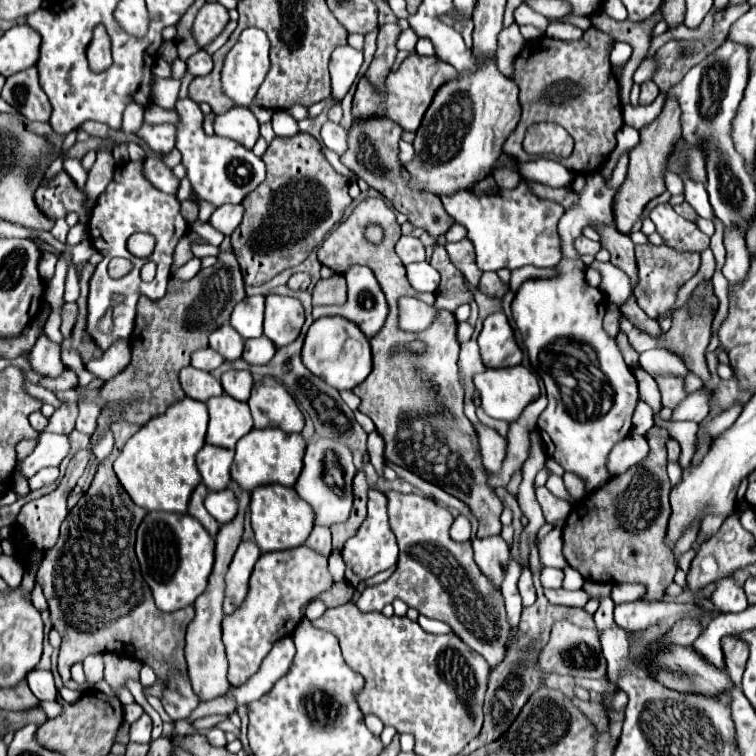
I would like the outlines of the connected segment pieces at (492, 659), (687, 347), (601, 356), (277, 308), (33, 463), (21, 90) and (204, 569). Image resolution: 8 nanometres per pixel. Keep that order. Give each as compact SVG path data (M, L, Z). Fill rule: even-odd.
M388 490L386 498L390 528L396 534L400 548L398 568L386 582L368 586L356 600L356 606L362 612L380 612L394 598L400 598L420 614L448 624L452 632L484 656L490 666L500 664L504 660L506 636L510 632L504 598L496 588L492 588L486 576L478 572L470 542L454 542L450 538L450 526L454 522L452 514L420 494Z
M688 300L688 304L686 304L684 308L680 308L680 310L674 314L672 328L670 328L666 334L658 336L658 338L650 338L650 334L638 330L628 318L622 318L620 328L622 328L622 332L628 336L632 348L634 348L636 352L646 352L646 350L652 350L652 348L666 348L666 350L678 354L678 356L686 362L688 370L694 372L694 374L704 382L704 390L706 390L708 394L712 394L710 388L706 388L706 382L710 380L710 372L708 372L708 366L706 366L706 358L704 358L704 350L706 350L706 346L708 346L708 342L710 342L710 336L712 336L710 308L702 308L702 304L694 304L694 300Z
M562 258L556 266L556 276L526 280L512 300L512 318L520 330L532 368L546 384L548 408L538 418L538 432L544 440L546 454L566 472L578 474L586 484L586 492L592 494L614 478L614 474L608 472L606 462L614 444L624 440L628 434L628 424L638 402L638 382L632 368L626 366L616 340L606 336L602 328L606 296L586 282L584 272L586 264L580 258Z
M266 296L264 310L264 336L274 342L276 348L282 348L294 342L304 324L304 308L300 300L290 296Z
M40 434L40 442L34 448L34 452L30 456L26 456L24 460L18 460L16 470L20 472L22 478L32 478L40 468L46 466L58 466L66 454L68 454L68 436L60 436L60 434Z
M34 66L8 76L2 98L26 120L48 122L50 118L50 102L38 84L38 72Z
M148 512L138 528L136 556L142 576L150 586L156 606L162 612L176 612L194 604L206 590L214 564L214 538L190 514Z

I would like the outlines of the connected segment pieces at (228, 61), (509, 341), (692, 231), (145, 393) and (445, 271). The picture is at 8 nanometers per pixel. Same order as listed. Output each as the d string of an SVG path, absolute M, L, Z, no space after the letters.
M249 27L245 29L238 42L228 52L224 60L224 70L221 72L222 90L240 106L246 106L254 112L254 116L258 118L258 122L270 122L272 114L270 110L264 110L264 108L258 108L258 106L252 106L252 100L262 84L262 80L266 78L268 70L270 70L270 60L268 60L268 50L270 50L270 42L268 42L268 36L264 34L259 28Z
M496 312L484 320L478 346L486 368L518 366L522 362L522 350L514 340L514 332L504 312Z
M658 204L650 212L650 220L654 222L657 233L663 237L664 244L676 252L700 252L710 244L710 238L700 232L694 222L678 216L670 204Z
M220 252L218 264L214 264L210 268L202 268L192 280L178 282L176 288L178 290L172 290L172 280L170 280L168 282L168 292L166 292L164 298L160 298L158 302L142 298L138 302L138 308L136 308L136 326L134 326L134 332L132 332L132 336L128 340L130 348L132 348L130 364L118 376L114 376L108 382L104 382L104 386L98 392L100 398L104 400L102 410L106 406L114 404L114 402L122 402L124 404L124 408L120 412L122 416L116 414L112 418L114 422L124 420L124 422L134 422L134 424L144 426L150 418L154 418L158 414L164 414L166 408L172 402L182 400L186 394L180 388L178 372L180 372L180 368L184 368L184 366L190 364L190 352L194 352L198 348L206 348L210 332L214 332L224 322L228 322L234 306L246 298L244 280L242 280L242 272L240 272L240 266L236 262L236 256L234 254L226 254L226 252Z
M438 246L432 254L432 262L430 262L442 276L440 286L436 292L440 294L448 294L448 298L436 298L436 308L454 312L460 304L472 302L472 292L468 290L462 272L456 270L456 266L450 262L450 258L446 256L446 250L442 246Z

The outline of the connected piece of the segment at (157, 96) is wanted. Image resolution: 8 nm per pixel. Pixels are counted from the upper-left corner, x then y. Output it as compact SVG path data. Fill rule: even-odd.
M152 78L152 100L162 106L162 108L174 108L178 100L178 90L180 90L180 80L164 80L164 78Z

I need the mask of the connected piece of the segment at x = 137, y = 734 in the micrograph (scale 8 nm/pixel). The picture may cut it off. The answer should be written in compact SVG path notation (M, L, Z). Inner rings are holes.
M142 714L130 726L130 740L132 742L150 742L150 732L152 732L152 720L148 714Z

